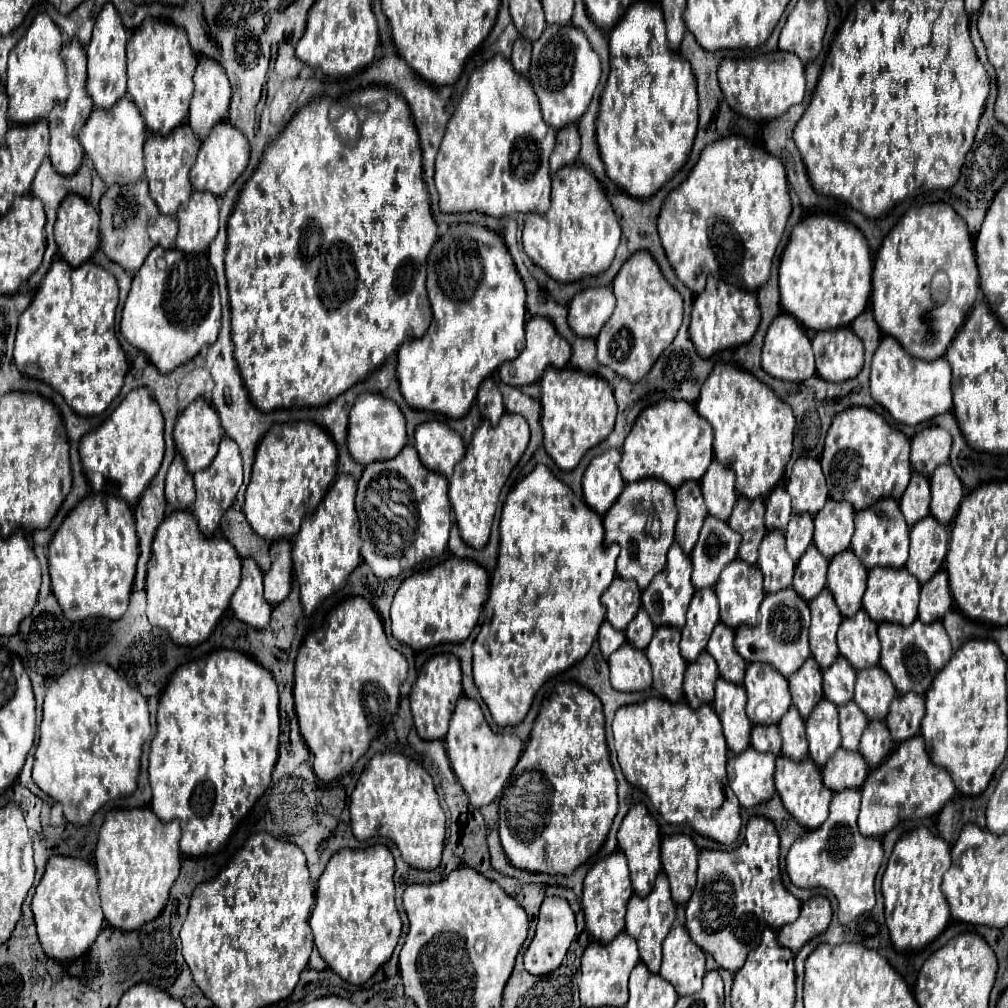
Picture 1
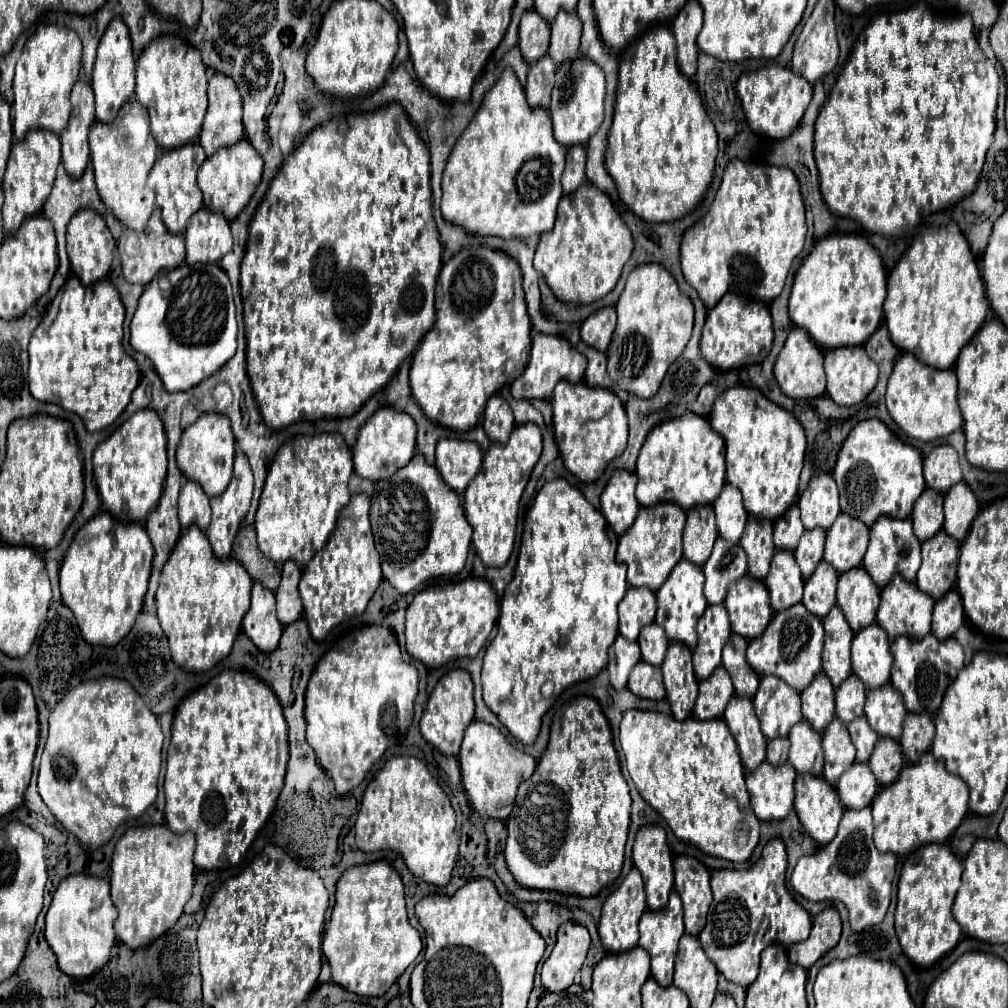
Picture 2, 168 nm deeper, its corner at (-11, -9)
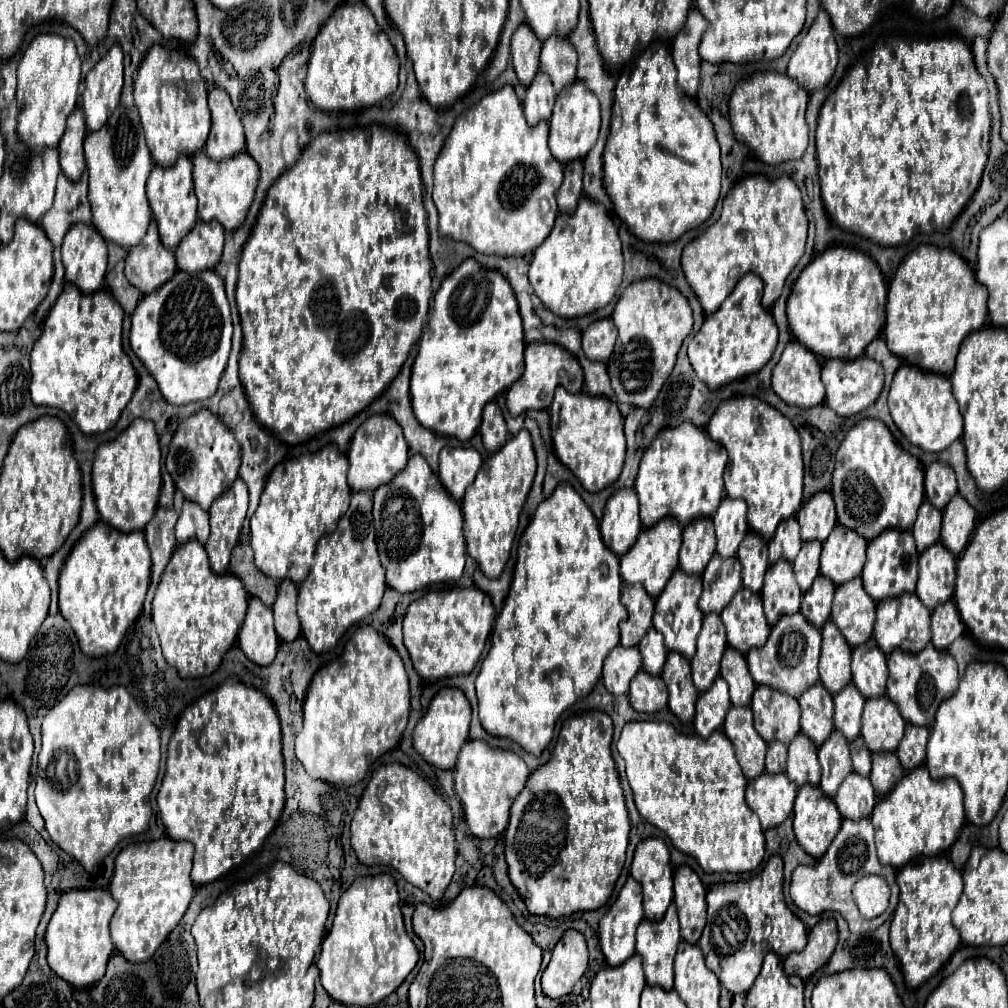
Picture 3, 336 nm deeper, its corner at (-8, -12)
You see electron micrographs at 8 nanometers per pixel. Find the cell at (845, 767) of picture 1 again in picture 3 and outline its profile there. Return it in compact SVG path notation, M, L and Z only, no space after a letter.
M851 772L851 776L847 776L847 780L839 786L839 792L833 800L841 816L851 820L869 818L877 804L871 780L867 776L859 776L857 772Z

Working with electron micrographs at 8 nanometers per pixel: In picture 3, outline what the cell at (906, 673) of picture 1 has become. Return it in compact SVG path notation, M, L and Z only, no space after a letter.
M933 644L923 648L919 656L903 656L903 652L895 652L895 656L887 658L889 680L887 680L887 696L893 704L897 704L905 722L915 726L929 728L935 720L935 712L943 700L947 700L959 684L957 662L949 652L937 650Z

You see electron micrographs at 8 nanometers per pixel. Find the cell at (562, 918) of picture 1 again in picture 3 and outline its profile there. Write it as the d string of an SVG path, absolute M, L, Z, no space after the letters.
M567 930L557 942L551 962L541 976L543 994L549 998L561 998L565 994L571 994L573 986L585 974L587 962L589 954L583 934L577 930Z

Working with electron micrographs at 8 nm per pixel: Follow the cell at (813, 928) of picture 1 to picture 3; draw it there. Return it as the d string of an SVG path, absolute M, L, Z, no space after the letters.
M833 918L817 922L809 930L809 944L805 946L805 950L795 952L783 960L785 972L789 976L795 974L803 980L809 978L831 958L837 946L837 940L839 940L839 934L837 934L837 924Z

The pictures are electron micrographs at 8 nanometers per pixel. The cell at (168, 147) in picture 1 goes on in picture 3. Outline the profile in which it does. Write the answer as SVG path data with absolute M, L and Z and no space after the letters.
M181 156L175 166L171 168L159 168L155 166L149 174L147 180L147 198L153 210L153 218L159 226L159 236L165 248L175 250L177 244L191 232L191 228L197 222L197 196L193 190L193 168L191 168L191 158Z

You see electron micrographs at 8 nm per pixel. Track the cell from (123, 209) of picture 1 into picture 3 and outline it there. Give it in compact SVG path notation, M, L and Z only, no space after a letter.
M151 220L145 238L129 250L125 260L127 280L143 294L151 294L175 276L175 256L169 248L163 248L155 220Z

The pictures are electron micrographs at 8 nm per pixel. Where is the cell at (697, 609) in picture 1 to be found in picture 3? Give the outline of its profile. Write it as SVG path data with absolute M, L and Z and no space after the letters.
M717 614L703 618L703 628L697 640L697 654L691 660L693 682L699 692L705 692L719 676L721 656L727 650L725 628Z

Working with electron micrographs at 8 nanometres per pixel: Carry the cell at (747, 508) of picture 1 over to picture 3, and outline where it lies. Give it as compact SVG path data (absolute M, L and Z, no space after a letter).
M749 532L743 538L743 544L739 546L737 558L741 562L743 586L751 588L753 592L759 592L763 586L763 576L769 568L767 542L761 536L755 536L755 532Z

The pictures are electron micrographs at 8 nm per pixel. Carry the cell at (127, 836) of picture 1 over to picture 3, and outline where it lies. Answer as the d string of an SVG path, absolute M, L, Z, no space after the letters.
M161 838L153 842L137 842L123 848L115 860L115 874L109 892L117 900L117 910L111 918L111 938L129 962L149 960L159 944L181 922L195 886L189 878L193 866L193 844Z

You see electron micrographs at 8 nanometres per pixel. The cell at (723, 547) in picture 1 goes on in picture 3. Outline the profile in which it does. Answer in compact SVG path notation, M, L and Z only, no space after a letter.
M715 554L703 572L703 594L699 608L703 614L719 614L741 588L741 564L733 558L721 558Z

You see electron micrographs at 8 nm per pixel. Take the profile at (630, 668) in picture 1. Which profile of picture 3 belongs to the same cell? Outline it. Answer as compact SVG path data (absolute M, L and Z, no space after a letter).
M643 670L631 680L629 702L637 712L657 712L667 706L667 686L659 676L651 676Z

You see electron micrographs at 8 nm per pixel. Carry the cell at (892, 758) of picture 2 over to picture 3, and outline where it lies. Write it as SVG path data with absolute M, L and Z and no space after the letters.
M877 752L873 754L873 770L871 770L871 782L877 794L885 796L891 792L891 788L903 778L903 768L899 764L899 758L891 752Z

